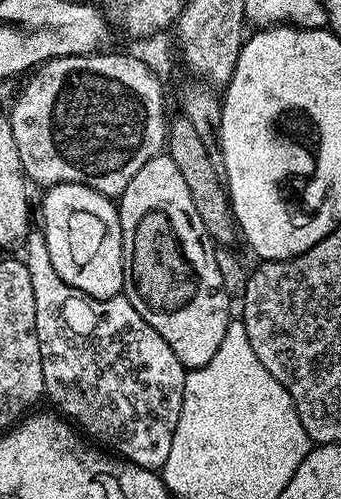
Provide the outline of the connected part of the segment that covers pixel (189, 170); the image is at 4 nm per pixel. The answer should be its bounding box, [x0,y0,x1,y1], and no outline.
[166,117,238,245]

